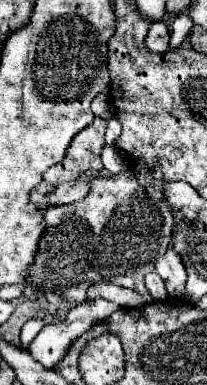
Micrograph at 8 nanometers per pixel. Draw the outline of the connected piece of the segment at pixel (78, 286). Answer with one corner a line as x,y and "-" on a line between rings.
133,172
91,180
87,198
69,206
47,208
45,220
47,230
39,242
35,262
29,268
29,276
39,290
53,290
69,302
85,302
91,284
113,282
141,294
145,304
153,302
143,278
155,270
157,258
167,252
175,220
163,200
149,200

